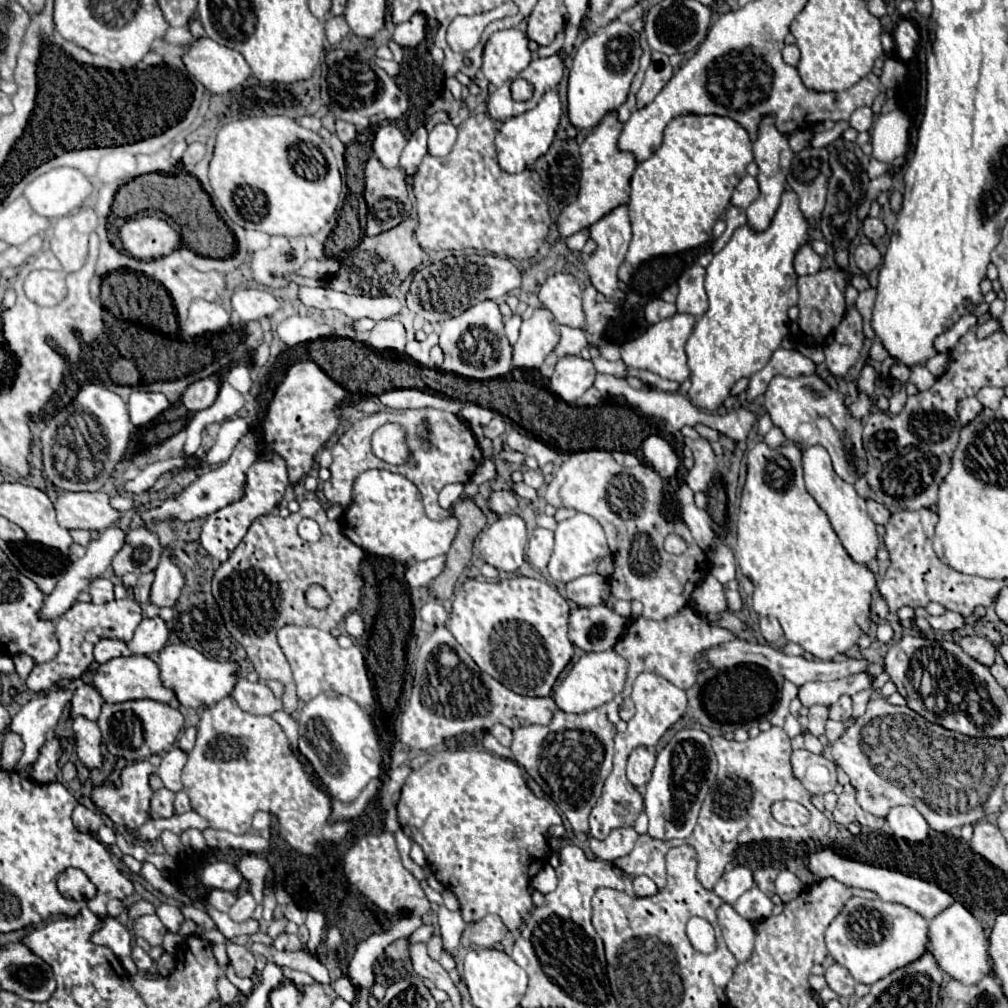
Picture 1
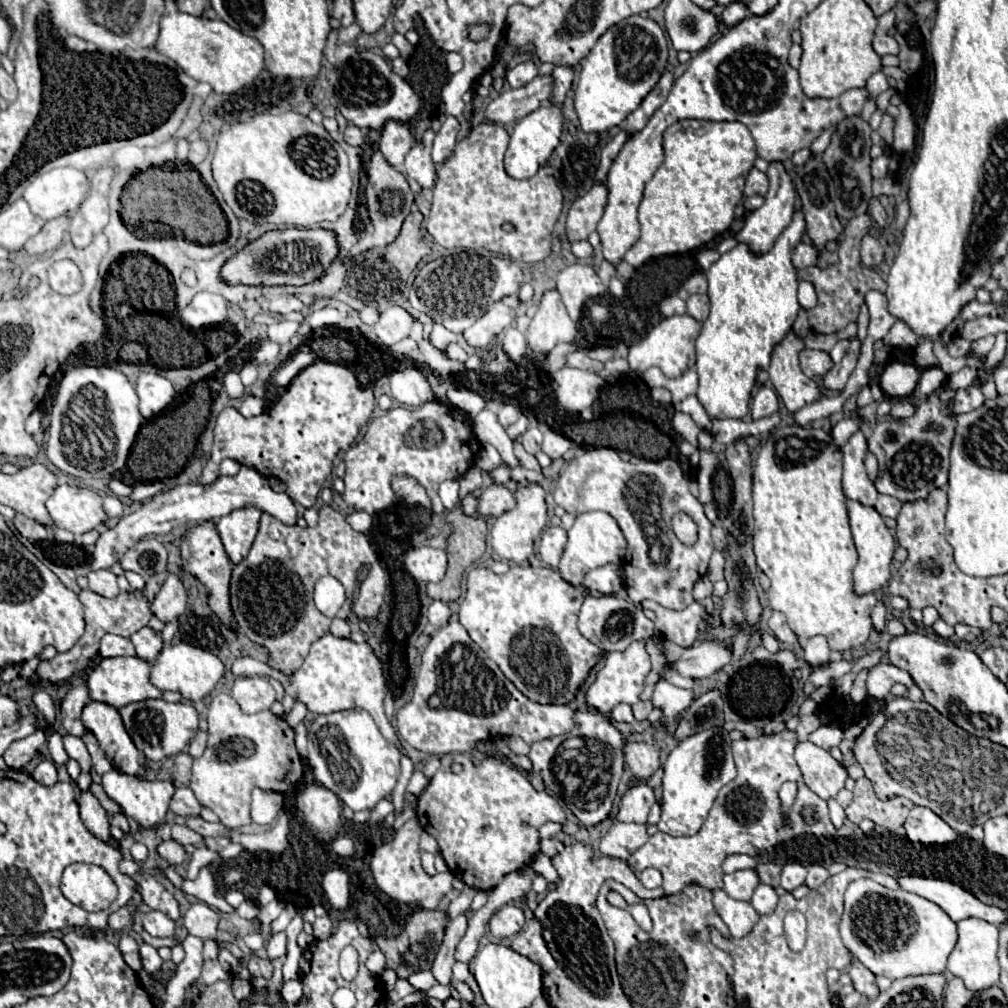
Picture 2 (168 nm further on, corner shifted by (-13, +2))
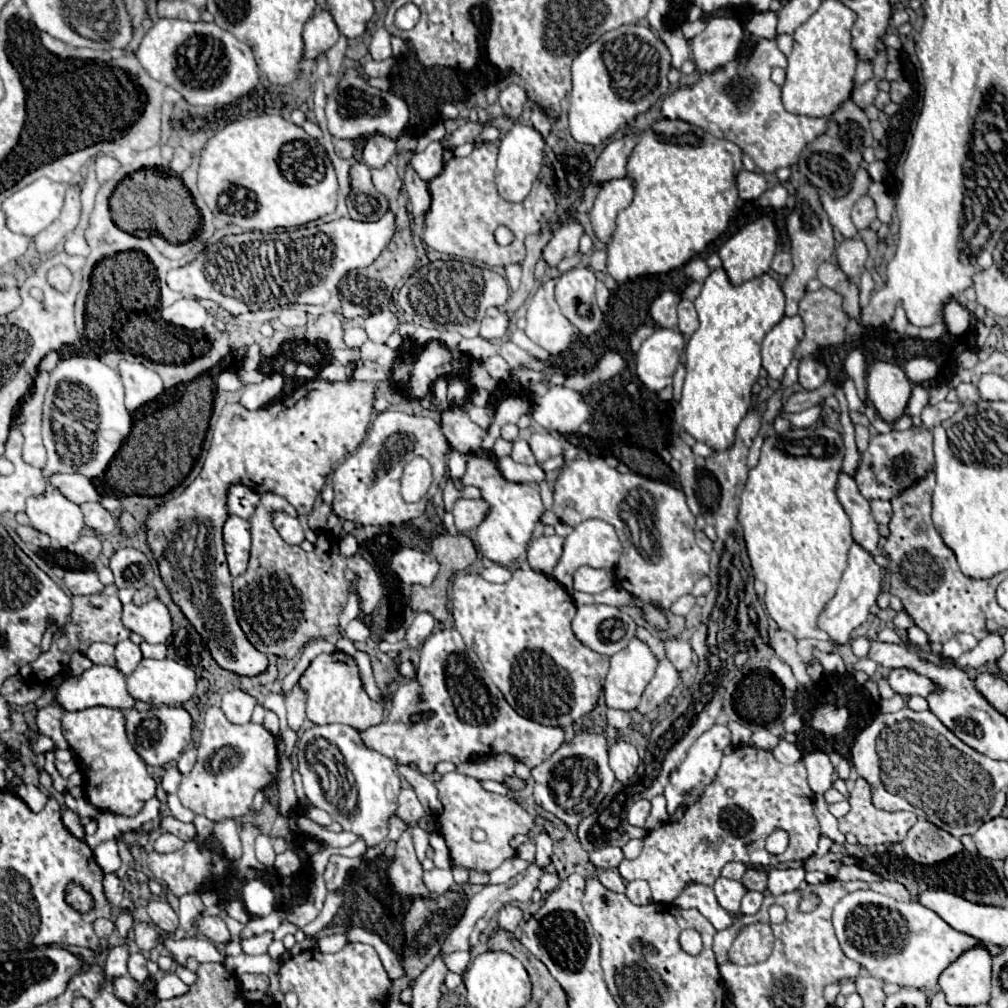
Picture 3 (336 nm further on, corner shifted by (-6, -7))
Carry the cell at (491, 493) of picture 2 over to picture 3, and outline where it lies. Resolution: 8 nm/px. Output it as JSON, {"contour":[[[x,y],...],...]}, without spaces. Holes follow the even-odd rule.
{"contour":[[[457,499],[453,505],[453,515],[455,515],[455,525],[457,529],[469,531],[475,529],[489,513],[489,503],[485,499]]]}

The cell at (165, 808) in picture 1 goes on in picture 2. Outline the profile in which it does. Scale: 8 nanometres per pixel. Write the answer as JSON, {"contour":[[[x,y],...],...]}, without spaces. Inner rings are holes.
{"contour":[[[112,770],[102,776],[104,792],[114,800],[128,818],[134,818],[144,828],[164,822],[170,798],[176,786],[170,782],[148,782]]]}

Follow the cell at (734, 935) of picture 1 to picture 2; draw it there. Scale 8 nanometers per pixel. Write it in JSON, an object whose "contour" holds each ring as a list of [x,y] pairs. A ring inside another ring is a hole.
{"contour":[[[712,890],[712,904],[734,938],[746,936],[758,920],[758,914],[750,902],[738,902],[724,890]]]}

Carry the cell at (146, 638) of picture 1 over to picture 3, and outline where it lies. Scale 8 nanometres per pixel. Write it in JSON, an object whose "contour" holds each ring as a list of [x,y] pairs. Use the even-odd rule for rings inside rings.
{"contour":[[[125,639],[115,645],[115,657],[117,657],[117,669],[123,675],[131,675],[137,669],[139,661],[143,659],[143,653],[139,645],[135,645],[131,639]]]}

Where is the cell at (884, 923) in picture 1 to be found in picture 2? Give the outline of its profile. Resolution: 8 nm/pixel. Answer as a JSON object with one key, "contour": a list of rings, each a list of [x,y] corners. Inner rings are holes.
{"contour":[[[860,878],[854,880],[844,894],[840,936],[844,946],[870,972],[896,980],[920,974],[942,974],[946,970],[946,960],[958,942],[958,928],[938,904],[902,888],[890,890],[870,878]]]}

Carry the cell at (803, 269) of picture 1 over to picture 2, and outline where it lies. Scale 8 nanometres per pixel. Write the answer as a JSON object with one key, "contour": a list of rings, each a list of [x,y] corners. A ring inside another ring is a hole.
{"contour":[[[796,244],[796,248],[792,250],[792,264],[796,268],[808,268],[808,266],[816,266],[818,264],[818,252],[812,244]]]}

